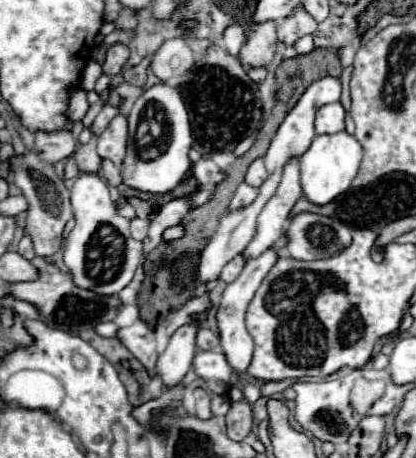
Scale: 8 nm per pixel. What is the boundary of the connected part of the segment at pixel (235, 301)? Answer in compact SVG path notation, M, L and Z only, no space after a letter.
M282 236L276 242L276 246L272 246L268 252L260 254L256 260L248 260L246 266L244 266L244 270L240 272L240 276L232 284L228 284L228 288L222 294L220 306L216 310L216 322L218 322L218 330L220 330L220 348L222 348L222 352L224 352L226 360L228 360L228 364L236 372L246 372L246 368L250 364L250 358L252 358L252 350L254 350L254 342L252 342L252 338L250 338L250 334L246 332L246 326L244 326L246 308L252 302L252 296L256 294L256 290L260 288L264 276L274 266L274 262L278 258L278 252L282 252L284 244L286 244L286 236Z

